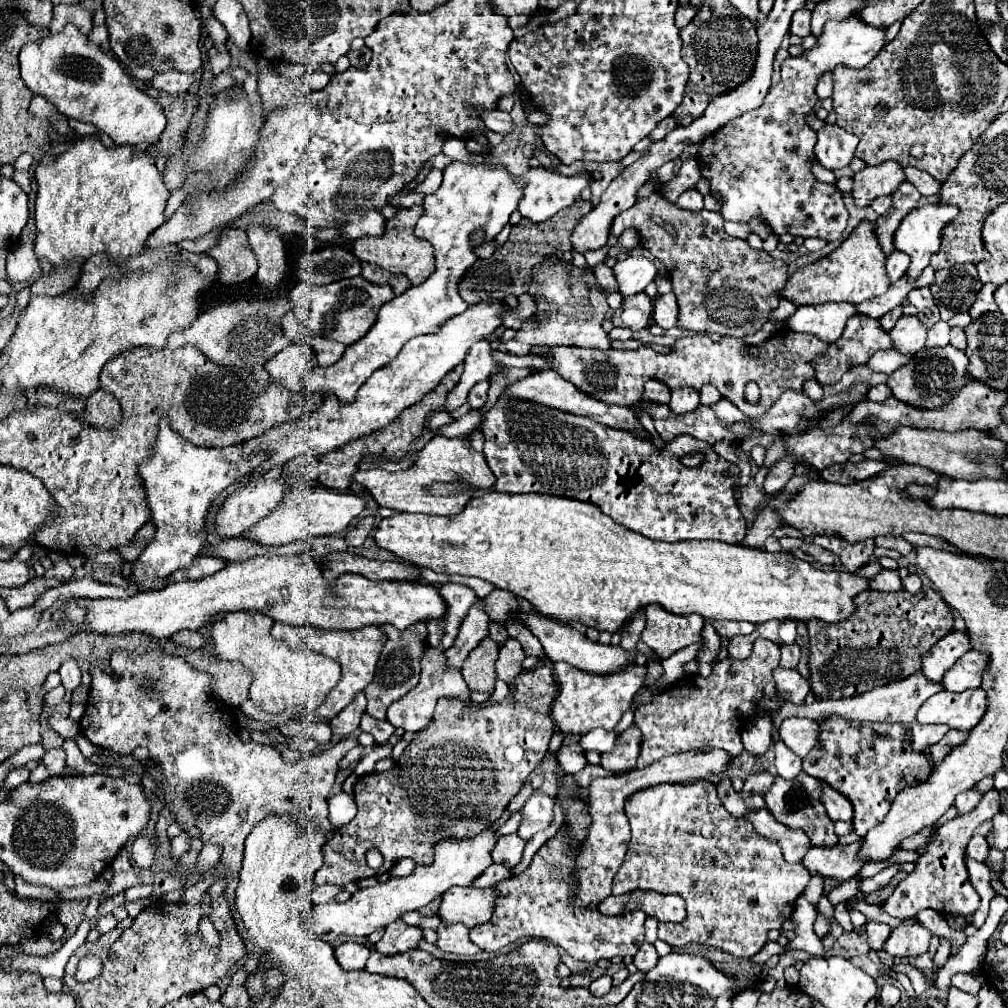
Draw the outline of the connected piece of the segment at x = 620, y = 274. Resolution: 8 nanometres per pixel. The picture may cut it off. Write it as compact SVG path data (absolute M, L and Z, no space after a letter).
M627 255L627 259L617 261L613 267L617 291L623 297L645 291L645 287L653 281L655 273L657 273L657 269L655 269L653 261L643 255Z

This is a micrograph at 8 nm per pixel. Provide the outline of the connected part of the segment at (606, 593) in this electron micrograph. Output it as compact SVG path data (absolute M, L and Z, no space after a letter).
M489 491L483 497L473 497L461 513L447 517L395 513L379 521L373 539L381 549L417 567L485 579L497 589L511 591L529 601L533 609L545 617L553 617L561 623L577 621L609 633L621 631L635 611L651 603L675 615L697 613L709 621L729 619L757 625L771 619L821 619L837 623L855 611L853 597L869 589L869 581L863 577L847 571L821 571L791 553L769 553L765 549L729 545L713 539L679 543L651 541L621 527L611 517L603 515L597 505L545 493L509 495Z

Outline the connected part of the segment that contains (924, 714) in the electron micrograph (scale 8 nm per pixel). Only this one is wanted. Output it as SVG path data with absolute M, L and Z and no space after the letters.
M969 689L963 693L941 691L929 697L919 713L919 723L945 723L951 729L969 731L973 729L987 709L987 697L983 689Z

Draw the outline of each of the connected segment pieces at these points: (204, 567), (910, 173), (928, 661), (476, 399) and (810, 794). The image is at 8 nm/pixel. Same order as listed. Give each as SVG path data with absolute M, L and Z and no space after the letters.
M195 557L193 565L187 567L189 573L177 571L175 575L167 577L167 583L177 583L177 581L183 581L183 579L203 579L203 577L209 577L209 575L221 571L223 567L225 567L223 559L201 559L201 557Z
M905 167L905 175L907 175L907 181L913 183L925 197L929 197L929 195L937 195L939 189L941 189L941 183L939 183L937 179L933 179L929 173L921 171L921 169Z
M953 631L947 637L943 637L941 641L937 641L937 645L933 645L933 649L929 649L929 653L923 655L923 673L927 675L927 679L931 681L941 681L945 671L963 655L971 649L969 643L969 633L965 631Z
M481 381L481 383L477 383L477 385L469 391L469 399L467 399L467 403L469 403L473 409L483 407L485 401L487 401L487 389L489 389L489 381Z
M801 771L795 779L789 779L789 781L777 777L775 783L769 787L769 791L765 793L765 803L769 813L773 813L773 817L779 823L791 829L803 829L809 835L811 845L831 847L833 843L837 843L837 835L833 831L833 821L829 819L829 815L825 813L825 807L819 801L819 795L821 795L821 781Z

